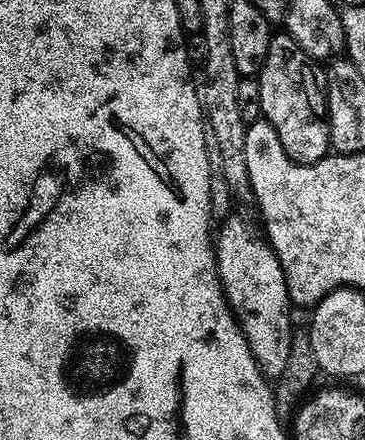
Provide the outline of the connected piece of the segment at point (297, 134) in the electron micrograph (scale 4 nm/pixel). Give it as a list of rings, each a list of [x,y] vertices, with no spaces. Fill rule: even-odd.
[[[287,32],[273,33],[264,67],[260,70],[260,114],[270,123],[292,162],[309,166],[329,157],[328,103],[313,59]]]

